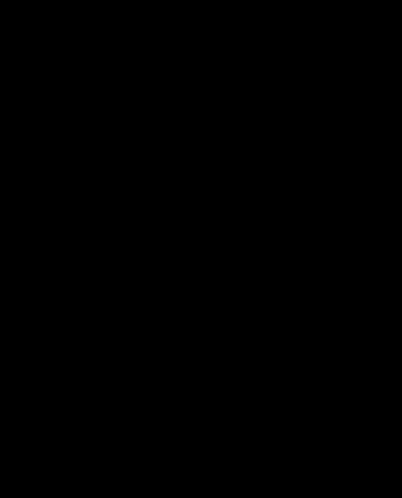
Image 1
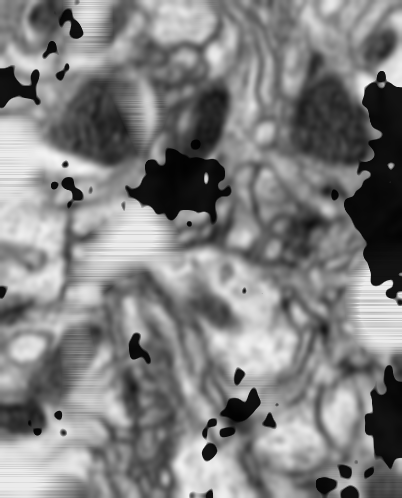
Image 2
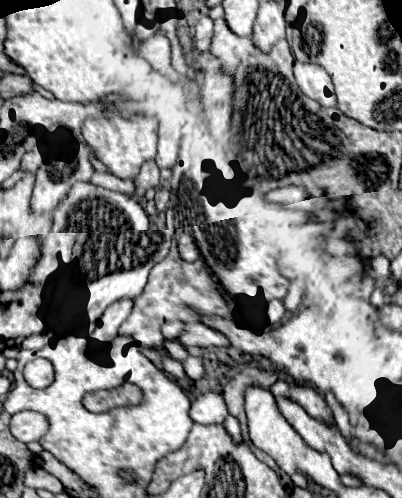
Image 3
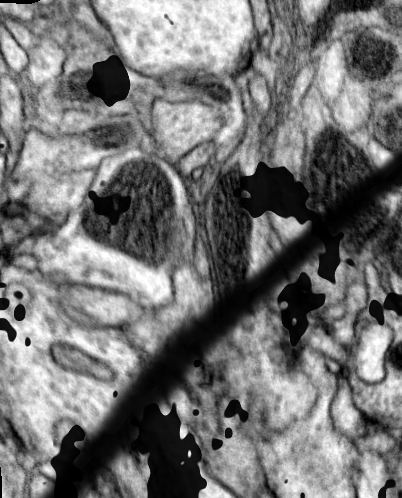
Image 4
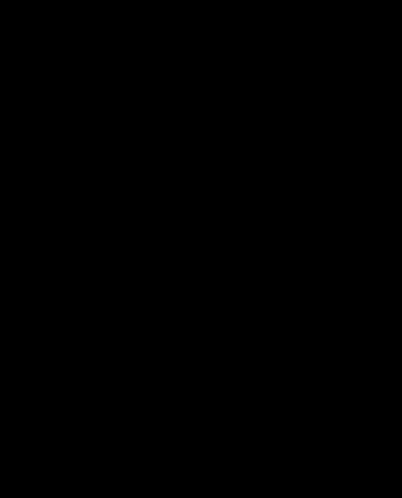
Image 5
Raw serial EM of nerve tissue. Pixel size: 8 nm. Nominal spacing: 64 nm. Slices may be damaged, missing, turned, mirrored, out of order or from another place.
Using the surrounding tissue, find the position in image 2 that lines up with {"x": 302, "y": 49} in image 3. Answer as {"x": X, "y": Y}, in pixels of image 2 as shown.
{"x": 362, "y": 53}

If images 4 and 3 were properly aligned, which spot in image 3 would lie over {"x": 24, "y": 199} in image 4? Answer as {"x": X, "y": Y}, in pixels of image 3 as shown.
{"x": 16, "y": 280}

